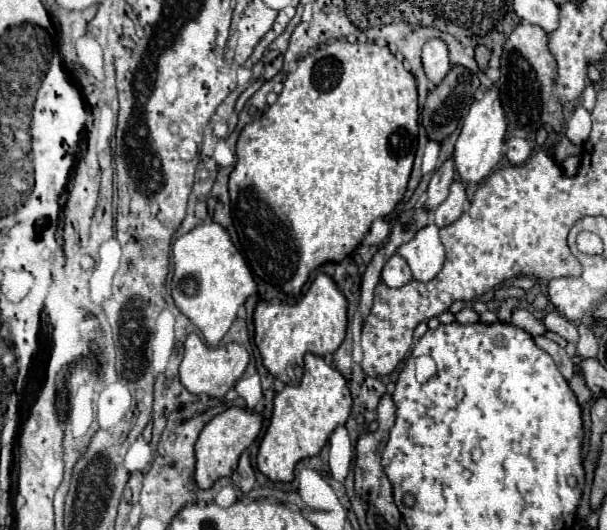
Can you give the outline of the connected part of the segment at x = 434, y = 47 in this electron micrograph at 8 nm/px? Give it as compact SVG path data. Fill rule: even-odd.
M429 39L423 45L423 69L427 79L433 85L439 85L443 81L443 77L447 75L447 71L451 69L449 63L449 51L447 45L439 39Z

